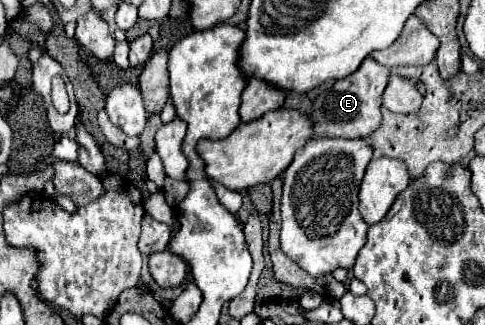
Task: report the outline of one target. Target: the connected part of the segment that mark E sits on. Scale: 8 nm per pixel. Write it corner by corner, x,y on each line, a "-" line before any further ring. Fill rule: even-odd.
371,56
359,66
353,76
337,80
331,90
323,92
313,104
311,116
315,120
313,138
365,138
381,124
381,96
389,82
389,68
381,66

